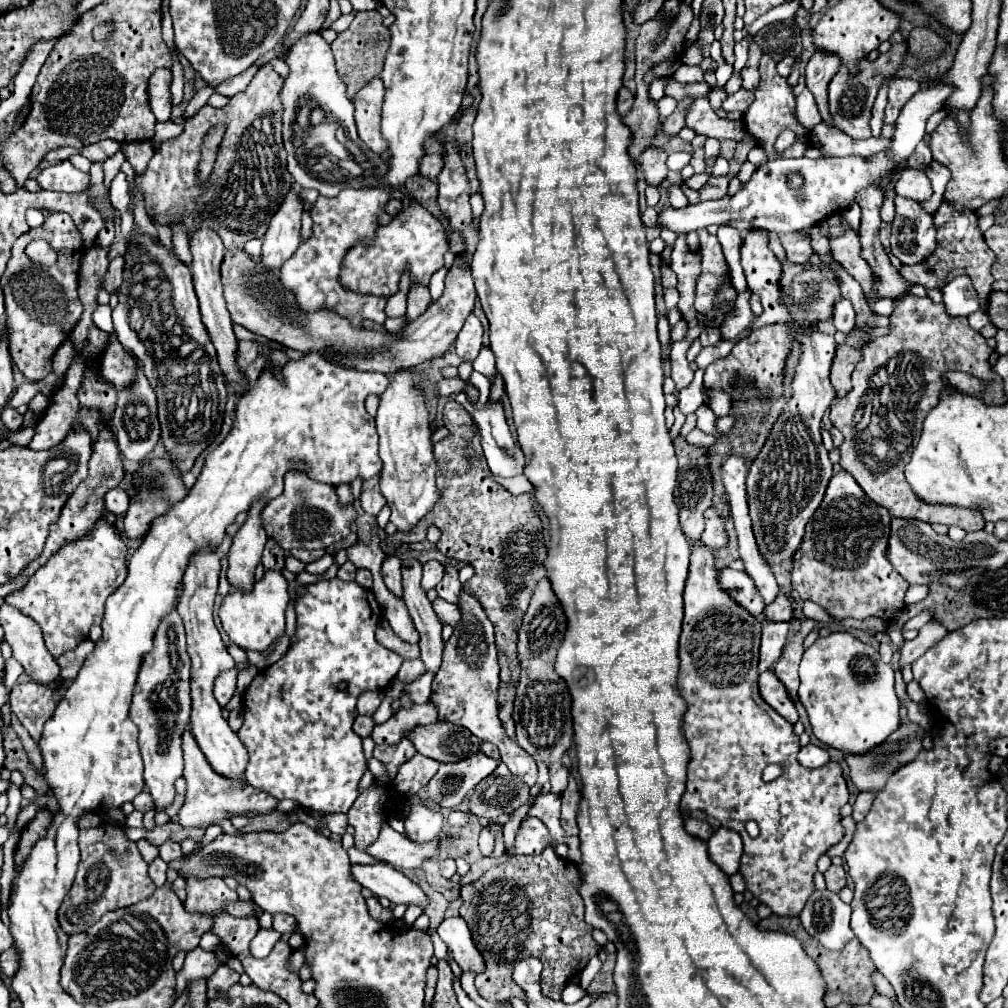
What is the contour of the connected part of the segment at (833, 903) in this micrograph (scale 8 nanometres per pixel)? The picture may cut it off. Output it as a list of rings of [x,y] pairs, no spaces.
[[[816,890],[800,912],[800,920],[804,930],[818,938],[824,948],[842,950],[854,938],[850,914],[850,904],[842,902],[838,894],[830,890]]]

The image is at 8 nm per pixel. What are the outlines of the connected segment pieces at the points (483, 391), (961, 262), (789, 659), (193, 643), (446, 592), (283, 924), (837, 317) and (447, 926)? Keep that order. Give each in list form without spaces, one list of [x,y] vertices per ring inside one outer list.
[[[474,372],[472,376],[470,376],[470,380],[472,380],[472,382],[474,382],[476,386],[478,386],[478,390],[480,393],[477,403],[471,405],[474,408],[480,408],[488,400],[490,394],[489,380],[486,380],[486,378],[484,378],[484,376],[480,376],[480,374],[476,374],[476,372]]]
[[[942,200],[940,208],[934,214],[934,226],[936,226],[936,232],[938,232],[936,234],[938,246],[936,246],[934,254],[930,254],[928,258],[924,258],[922,262],[918,262],[914,266],[902,264],[900,266],[902,276],[910,284],[922,284],[926,288],[944,288],[946,282],[950,282],[952,278],[956,278],[960,274],[968,274],[972,278],[976,290],[978,290],[980,304],[984,308],[986,306],[986,298],[990,294],[990,286],[994,282],[994,278],[990,274],[990,268],[996,262],[996,254],[988,248],[988,244],[984,240],[984,234],[980,232],[978,212],[970,210],[970,208],[966,208],[964,212],[958,212],[954,204]]]
[[[806,620],[802,624],[802,628],[790,636],[784,652],[782,652],[782,658],[778,660],[778,664],[774,666],[774,672],[776,676],[784,682],[784,686],[788,688],[788,694],[792,698],[796,698],[796,692],[798,692],[798,664],[800,664],[800,658],[802,658],[802,642],[806,638],[806,634],[814,628],[814,620]]]
[[[206,550],[206,554],[194,554],[194,562],[186,568],[182,580],[182,596],[178,600],[178,614],[184,620],[186,638],[188,638],[188,656],[192,660],[190,668],[190,688],[192,688],[192,722],[190,730],[206,754],[206,760],[218,774],[228,778],[244,778],[246,768],[246,748],[238,740],[236,732],[222,718],[222,706],[214,698],[214,680],[218,674],[226,670],[236,670],[236,662],[228,654],[226,644],[220,638],[220,632],[214,624],[214,598],[218,592],[218,574],[220,574],[220,558],[216,552]]]
[[[448,566],[446,574],[444,574],[442,582],[436,586],[436,590],[438,590],[440,598],[458,604],[460,602],[460,592],[462,592],[462,584],[458,580],[458,570],[452,568],[452,566]]]
[[[274,914],[274,930],[278,930],[280,934],[284,932],[294,932],[298,928],[296,924],[296,918],[294,916],[288,916],[288,914]]]
[[[840,300],[834,308],[834,326],[838,332],[850,334],[850,330],[854,330],[856,322],[854,322],[854,308],[848,300]]]
[[[460,916],[444,918],[442,924],[438,926],[438,936],[452,950],[454,960],[460,964],[462,970],[474,970],[474,972],[484,970],[484,960],[472,942],[472,936],[464,918]]]

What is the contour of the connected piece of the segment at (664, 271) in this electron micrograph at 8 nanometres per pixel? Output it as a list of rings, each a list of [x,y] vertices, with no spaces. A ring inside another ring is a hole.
[[[660,264],[660,274],[662,274],[662,286],[664,288],[676,288],[678,280],[676,280],[676,274],[672,272],[670,264]]]

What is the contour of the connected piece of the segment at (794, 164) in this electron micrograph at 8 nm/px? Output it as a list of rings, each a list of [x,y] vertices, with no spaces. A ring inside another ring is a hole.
[[[926,78],[920,86],[920,90],[904,104],[900,110],[900,116],[894,122],[894,136],[890,140],[890,148],[876,152],[868,158],[864,156],[846,156],[846,158],[790,158],[790,160],[772,160],[764,166],[760,166],[752,178],[746,182],[746,186],[736,192],[734,196],[724,196],[720,200],[710,202],[698,202],[690,204],[686,208],[674,210],[666,208],[658,214],[658,226],[666,226],[676,234],[692,232],[698,228],[706,228],[710,224],[728,224],[728,222],[750,222],[756,228],[766,228],[776,234],[788,234],[802,228],[810,228],[820,224],[822,220],[830,218],[832,214],[842,214],[842,210],[856,200],[858,192],[868,186],[880,186],[880,182],[890,176],[902,162],[912,156],[918,142],[926,134],[926,122],[928,118],[944,108],[946,100],[954,92],[954,84],[942,82],[940,78]],[[800,174],[802,186],[790,186],[788,176]]]

